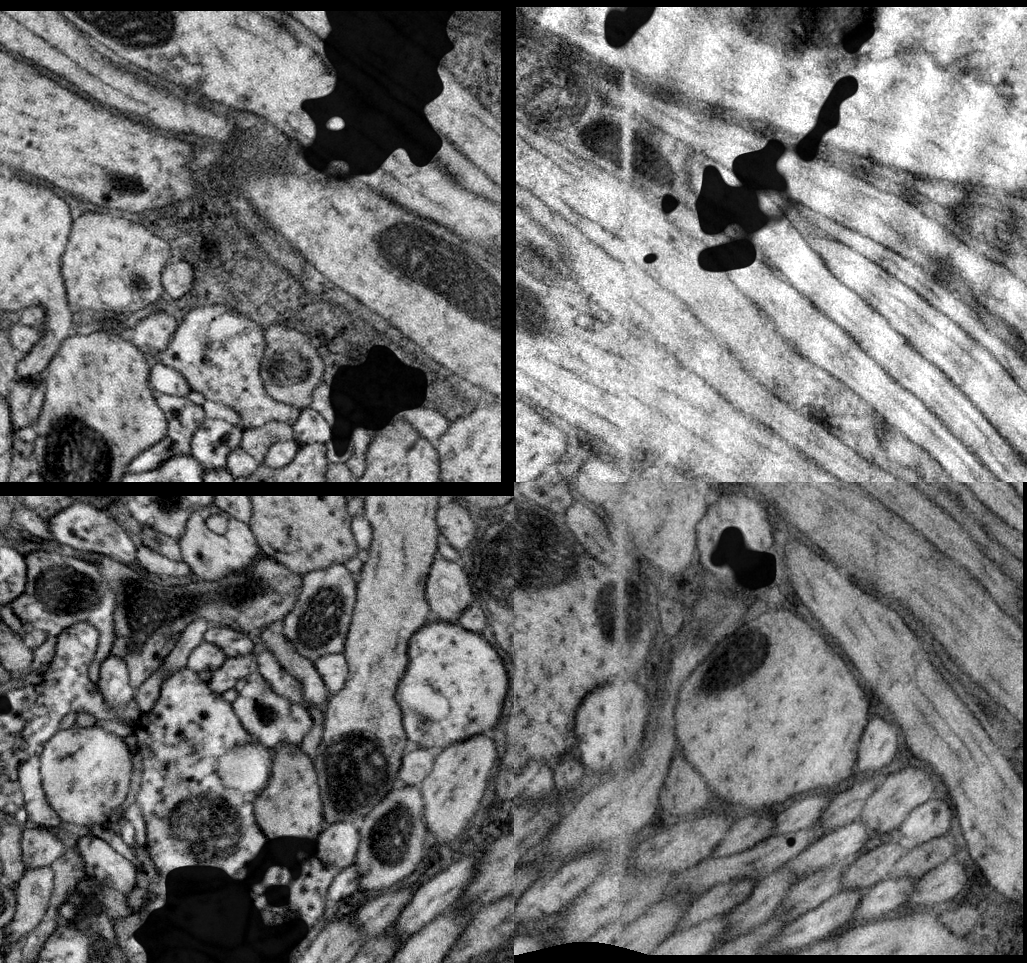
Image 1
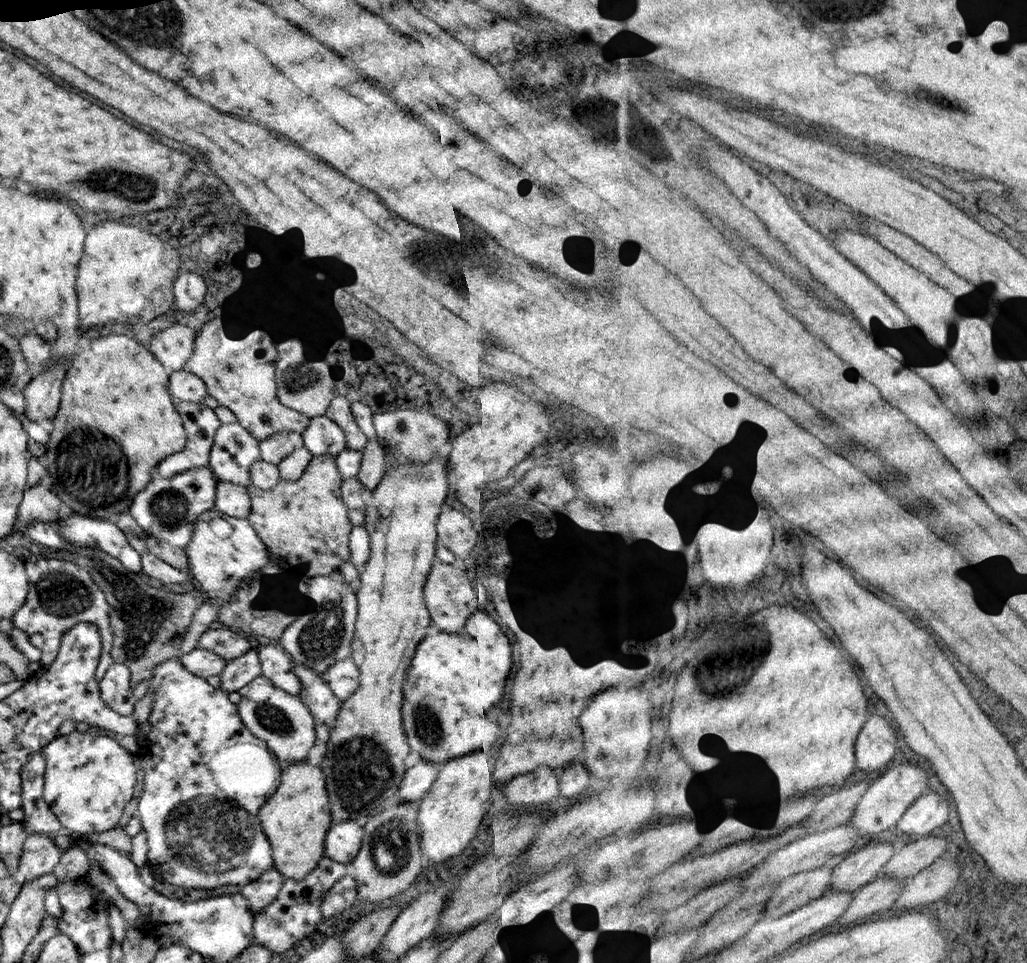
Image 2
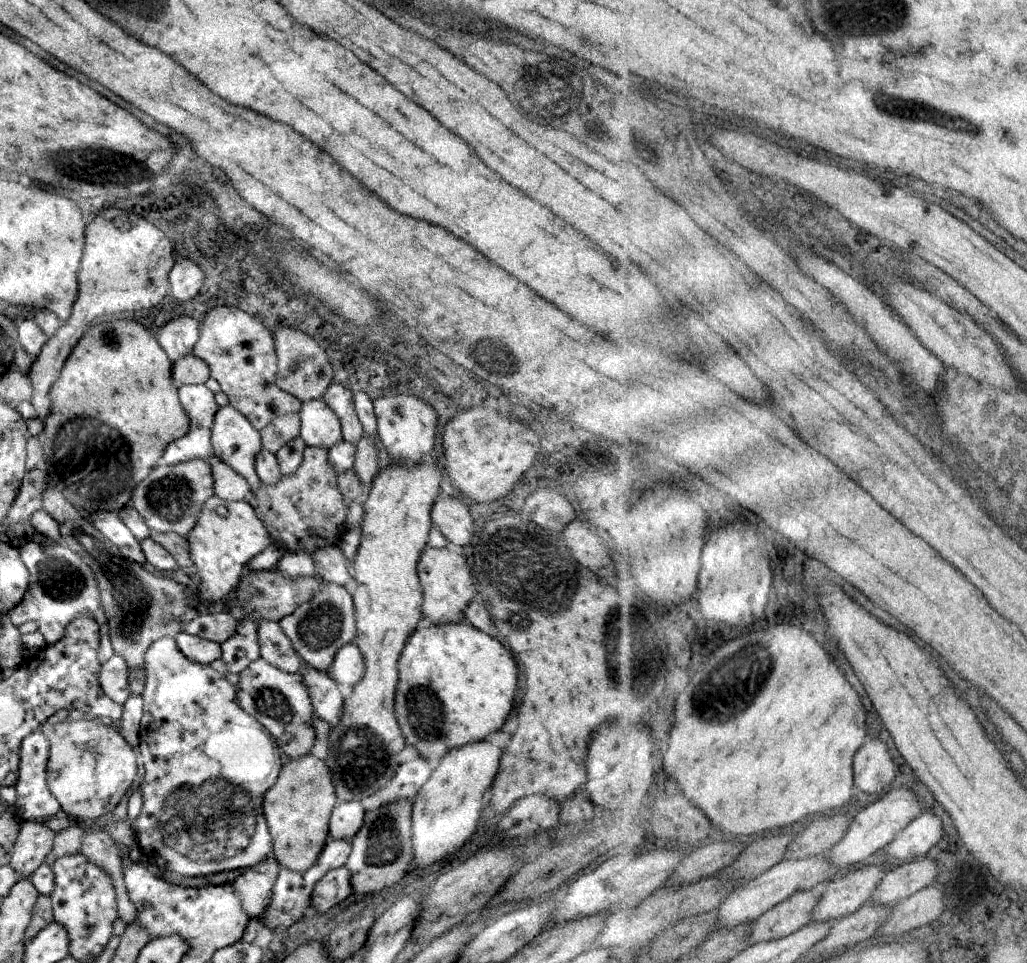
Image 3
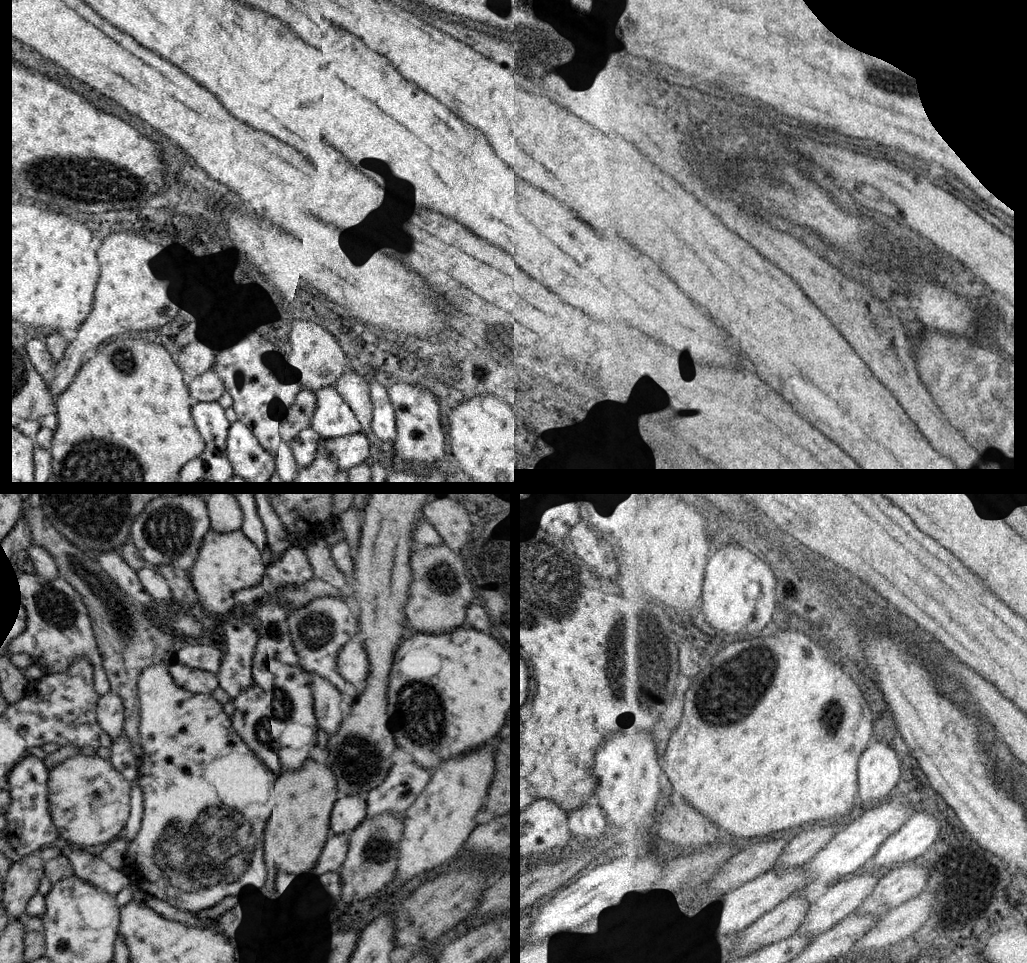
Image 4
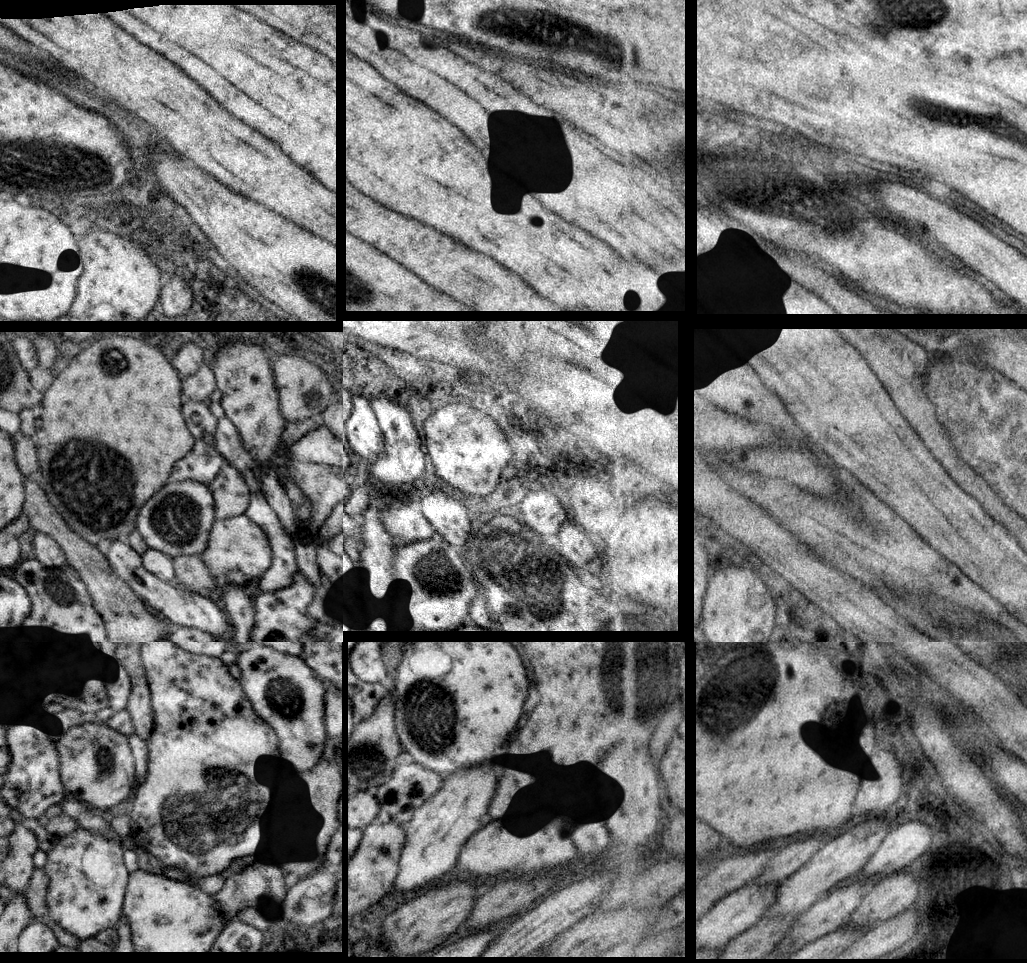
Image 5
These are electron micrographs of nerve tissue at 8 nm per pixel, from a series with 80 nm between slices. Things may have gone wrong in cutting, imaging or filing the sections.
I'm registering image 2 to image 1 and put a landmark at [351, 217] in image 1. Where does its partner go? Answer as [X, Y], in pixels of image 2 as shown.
[366, 224]

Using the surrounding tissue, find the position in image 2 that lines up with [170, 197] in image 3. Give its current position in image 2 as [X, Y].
[172, 214]

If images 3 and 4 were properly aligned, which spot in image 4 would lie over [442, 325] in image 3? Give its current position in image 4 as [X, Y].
[454, 309]

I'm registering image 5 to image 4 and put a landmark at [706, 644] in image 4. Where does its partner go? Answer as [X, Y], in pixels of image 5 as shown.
[709, 644]

